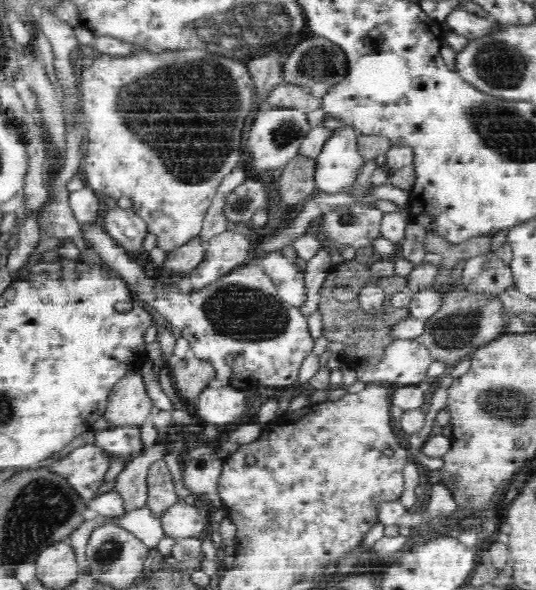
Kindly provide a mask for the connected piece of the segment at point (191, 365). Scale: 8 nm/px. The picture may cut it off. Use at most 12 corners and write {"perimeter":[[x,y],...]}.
{"perimeter":[[195,356],[170,369],[178,396],[195,406],[216,378],[211,362]]}

